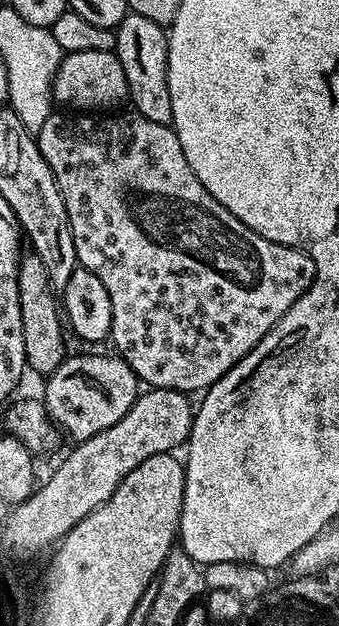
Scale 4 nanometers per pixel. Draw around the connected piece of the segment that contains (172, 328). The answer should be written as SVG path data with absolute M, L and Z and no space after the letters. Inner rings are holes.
M51 113L36 132L38 149L51 167L58 189L66 203L67 217L70 221L71 237L74 239L75 253L80 266L85 267L99 281L103 281L103 289L107 289L107 297L111 297L111 329L109 339L114 343L116 354L131 365L138 380L150 388L162 387L172 391L186 393L204 392L215 381L219 381L236 365L255 344L266 335L287 313L287 309L298 306L301 299L306 298L307 292L313 285L313 264L309 256L296 247L284 247L278 243L259 237L239 217L235 217L207 189L203 189L203 181L195 177L191 165L187 165L187 157L183 157L182 146L179 145L178 135L170 126L158 125L155 121L147 121L136 113L129 115L72 115L69 113Z

